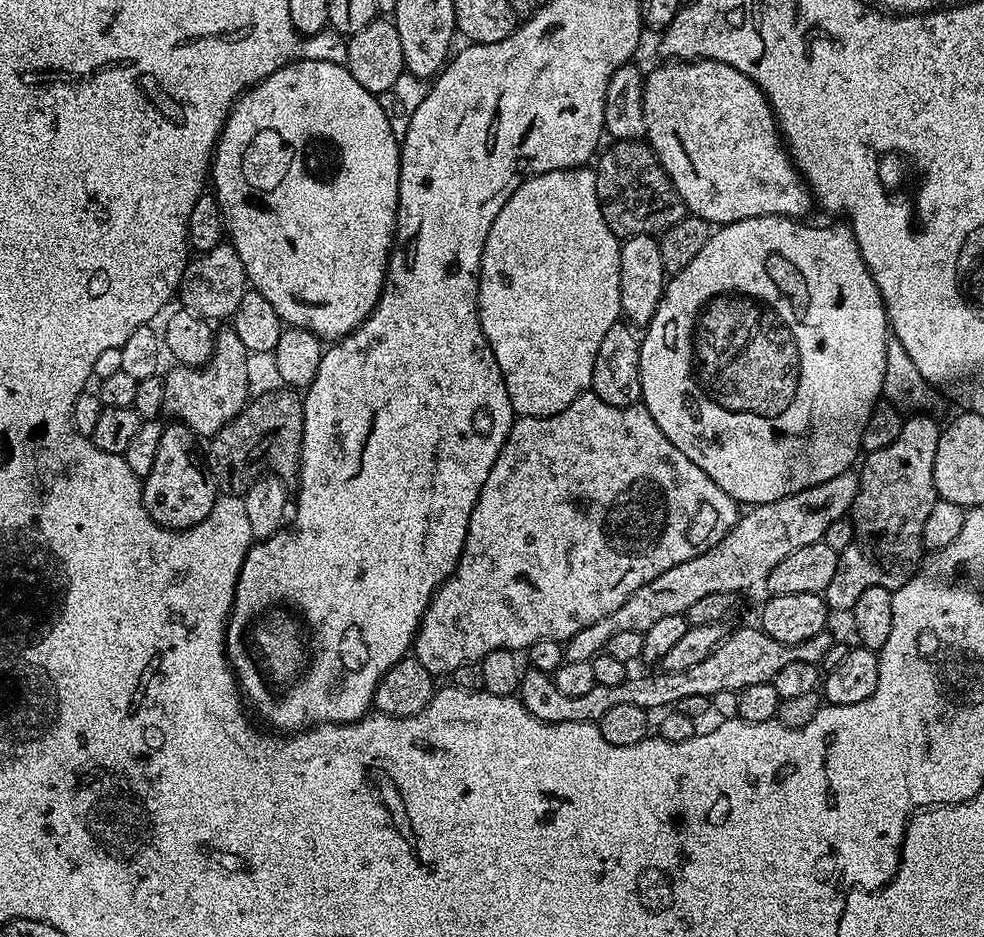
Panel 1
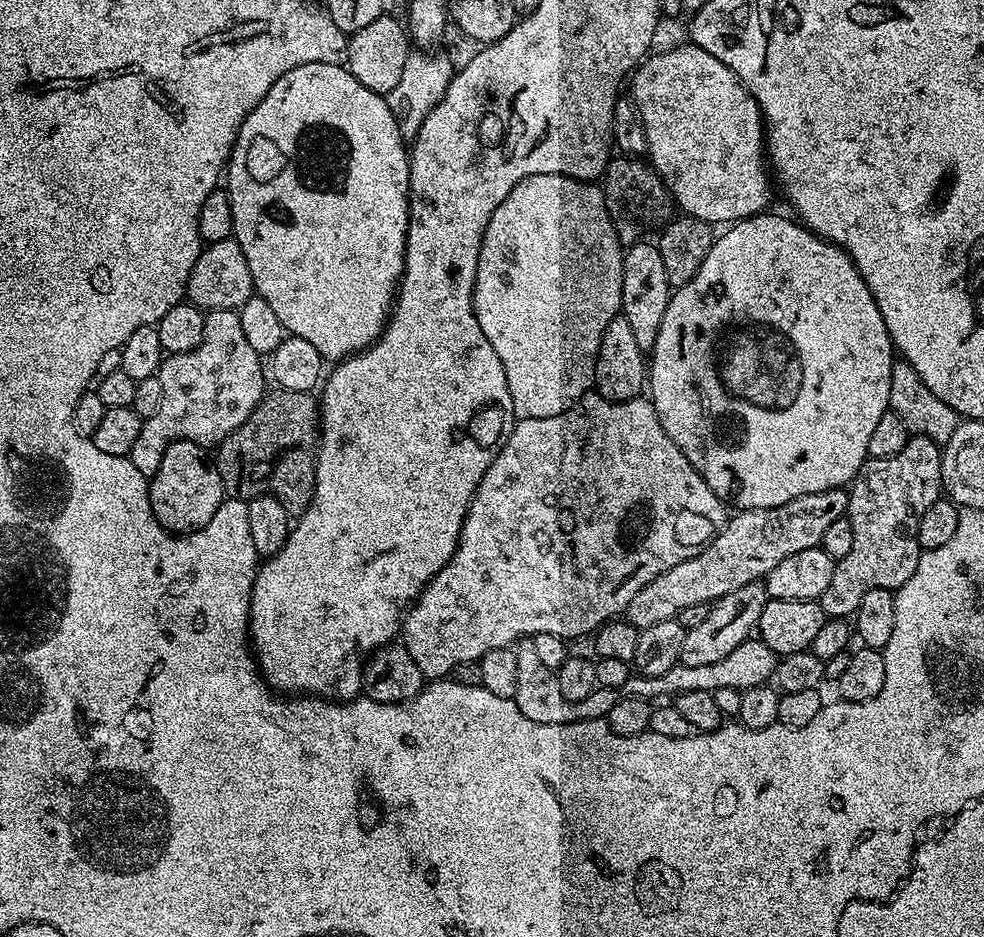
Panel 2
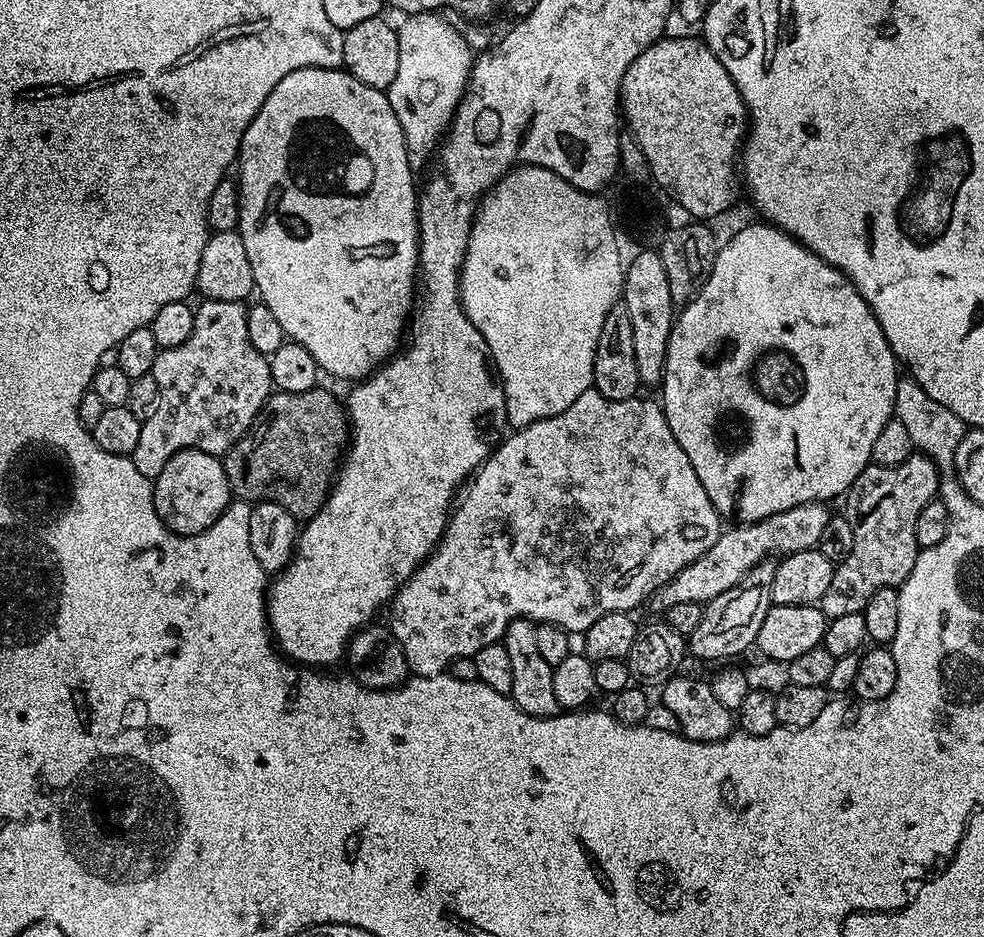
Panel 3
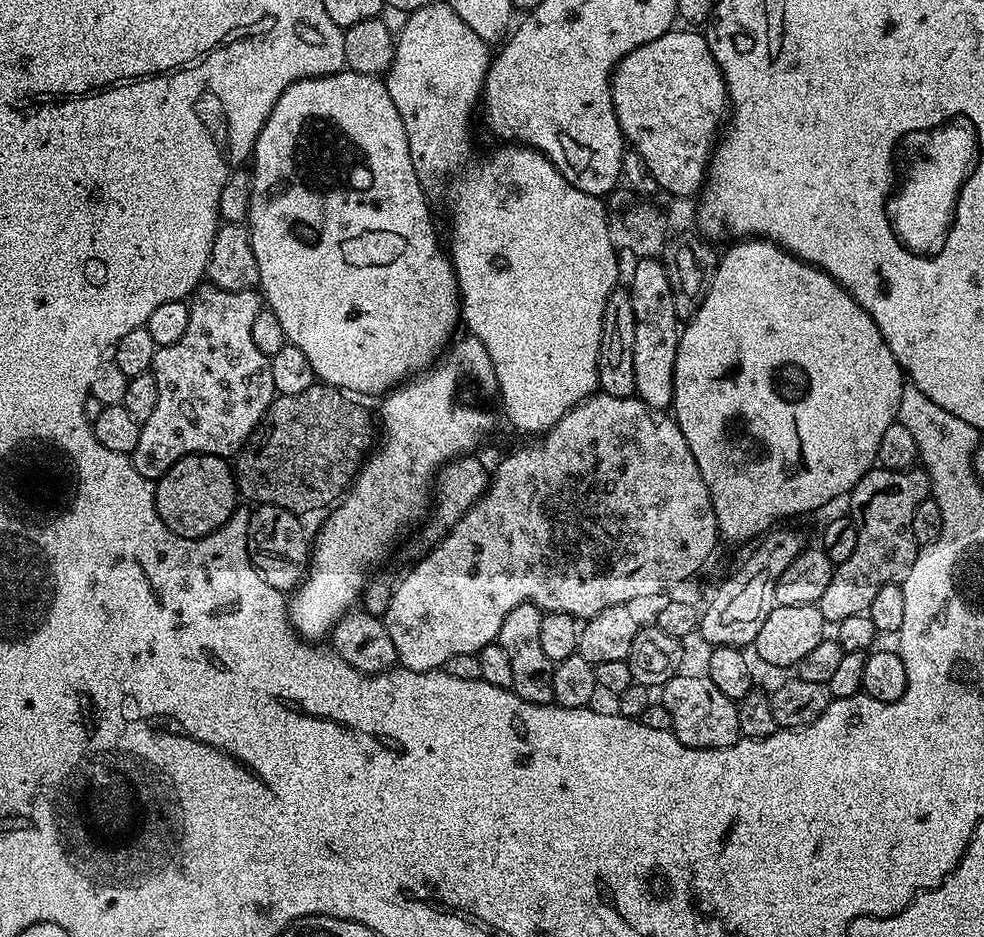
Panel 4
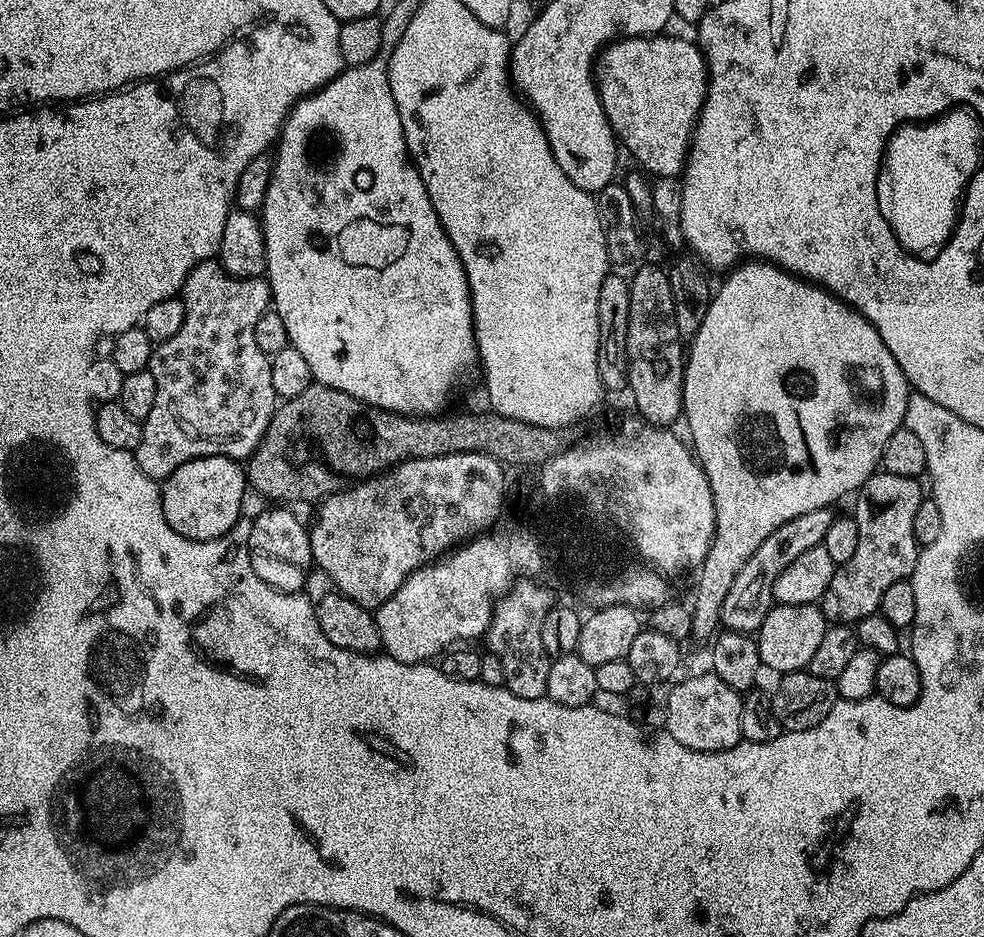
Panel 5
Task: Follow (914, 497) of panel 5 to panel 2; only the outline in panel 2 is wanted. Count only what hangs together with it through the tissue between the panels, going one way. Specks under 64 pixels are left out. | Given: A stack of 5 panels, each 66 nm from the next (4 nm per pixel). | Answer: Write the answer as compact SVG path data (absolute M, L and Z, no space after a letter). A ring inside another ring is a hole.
M912 434L909 435L906 446L898 450L898 454L890 458L865 460L847 489L848 511L846 515L850 526L854 526L854 546L850 554L846 554L846 558L835 561L836 569L834 574L830 574L830 586L826 586L826 590L820 595L818 601L825 617L851 617L856 611L858 602L862 602L862 594L866 594L866 590L875 588L898 590L914 574L922 551L920 543L916 540L918 522L922 514L926 514L926 509L934 506L934 502L942 496L944 479L942 478L941 455L941 445L925 436Z

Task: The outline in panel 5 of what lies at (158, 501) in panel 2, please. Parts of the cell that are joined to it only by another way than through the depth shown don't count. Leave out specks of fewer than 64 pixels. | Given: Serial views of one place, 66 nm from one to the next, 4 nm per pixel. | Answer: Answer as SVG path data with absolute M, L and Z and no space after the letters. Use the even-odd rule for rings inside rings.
M229 456L194 458L162 481L160 497L166 522L182 538L217 540L222 538L242 518L246 493L246 472Z

